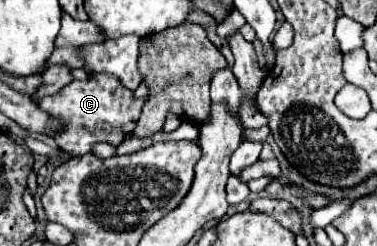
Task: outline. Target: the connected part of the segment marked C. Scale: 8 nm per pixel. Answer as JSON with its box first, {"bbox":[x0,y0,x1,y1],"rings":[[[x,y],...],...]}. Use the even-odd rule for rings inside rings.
{"bbox":[37,76,147,158],"rings":[[[91,76],[87,80],[75,80],[61,92],[43,96],[37,102],[41,102],[41,108],[45,112],[63,118],[67,128],[63,130],[63,134],[55,136],[55,142],[63,152],[77,158],[89,152],[91,144],[106,142],[117,148],[125,140],[125,136],[133,134],[147,98],[135,98],[131,90],[123,88],[123,84],[115,80],[115,76]]]}

